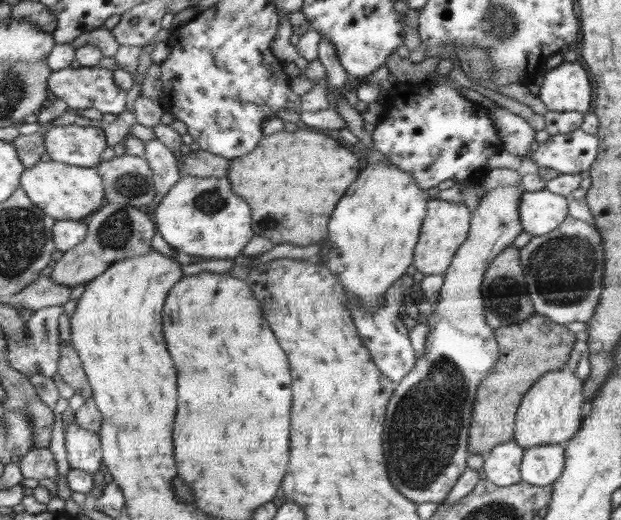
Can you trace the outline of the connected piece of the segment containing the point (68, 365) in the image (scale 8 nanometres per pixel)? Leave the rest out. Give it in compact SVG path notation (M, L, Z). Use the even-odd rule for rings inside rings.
M60 342L60 351L62 358L59 362L58 372L62 380L72 387L76 394L80 394L82 398L91 398L93 392L86 372L84 372L81 361L75 352L76 348L72 346L71 342L67 344Z

